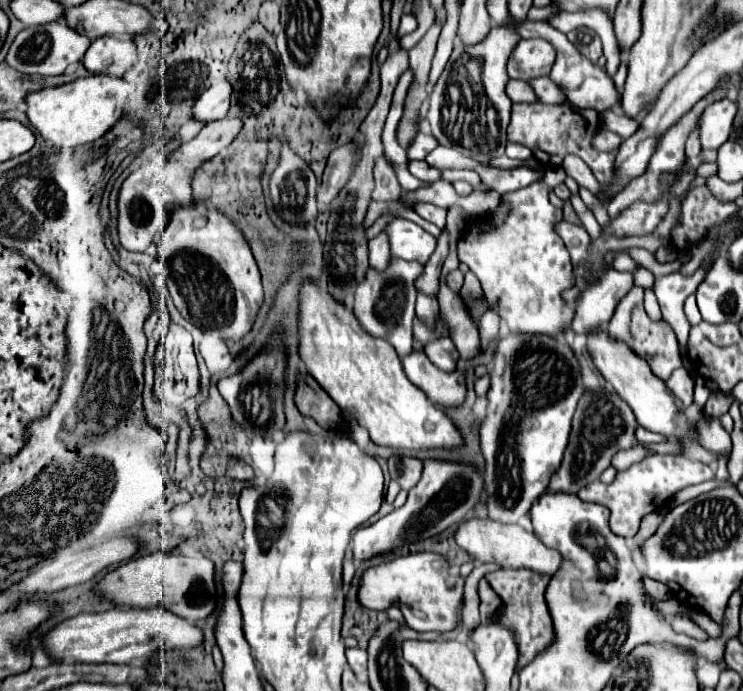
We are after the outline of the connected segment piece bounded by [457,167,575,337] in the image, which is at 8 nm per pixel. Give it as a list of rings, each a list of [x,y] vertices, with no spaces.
[[[561,167],[547,169],[545,179],[531,183],[525,189],[501,195],[501,201],[511,205],[511,213],[505,217],[503,225],[499,225],[499,229],[483,229],[483,221],[471,219],[457,241],[459,261],[469,265],[469,269],[479,277],[487,301],[493,303],[511,333],[543,333],[549,337],[559,337],[567,327],[571,327],[575,309],[571,309],[561,295],[575,285],[575,275],[563,239],[555,233],[555,225],[563,219],[563,211],[549,203],[549,191],[561,185],[565,177],[567,175]]]

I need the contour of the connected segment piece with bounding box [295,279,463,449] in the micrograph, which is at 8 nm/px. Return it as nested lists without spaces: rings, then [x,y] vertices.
[[[305,279],[299,289],[297,331],[297,353],[307,373],[299,373],[297,377],[295,405],[323,429],[337,427],[343,421],[341,409],[347,409],[359,425],[369,431],[377,445],[415,449],[418,443],[419,449],[433,449],[457,447],[463,443],[445,411],[435,407],[427,395],[407,379],[397,351],[385,339],[367,335],[353,309],[339,305],[339,301],[331,301],[331,295],[313,279]]]

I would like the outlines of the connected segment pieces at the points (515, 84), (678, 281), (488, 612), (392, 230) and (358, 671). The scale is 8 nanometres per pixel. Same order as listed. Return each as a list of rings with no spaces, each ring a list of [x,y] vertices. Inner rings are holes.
[[[509,81],[507,83],[507,95],[511,97],[511,101],[521,101],[521,103],[535,103],[535,91],[531,89],[529,83],[525,81]]]
[[[697,269],[693,275],[683,275],[681,271],[675,271],[655,281],[655,295],[661,305],[663,319],[673,327],[683,349],[687,349],[687,337],[691,329],[691,323],[683,313],[683,301],[691,293],[695,293],[705,275],[707,273],[703,273],[703,269]]]
[[[481,579],[477,585],[477,593],[479,593],[479,611],[481,611],[481,619],[483,621],[495,621],[499,615],[499,607],[501,607],[501,599],[499,595],[491,589],[491,585]]]
[[[393,219],[385,227],[385,231],[389,235],[393,257],[401,257],[405,261],[419,261],[425,265],[435,251],[437,239],[407,219]]]
[[[353,647],[353,649],[347,649],[345,655],[347,655],[349,667],[353,669],[355,675],[363,675],[367,671],[367,653],[363,649]]]

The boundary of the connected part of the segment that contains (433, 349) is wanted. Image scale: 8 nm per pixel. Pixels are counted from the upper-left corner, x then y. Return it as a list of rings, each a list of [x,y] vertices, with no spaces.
[[[449,337],[427,343],[425,355],[431,359],[433,365],[437,365],[441,371],[447,371],[447,373],[451,373],[459,361],[459,353],[457,353],[457,349]]]

